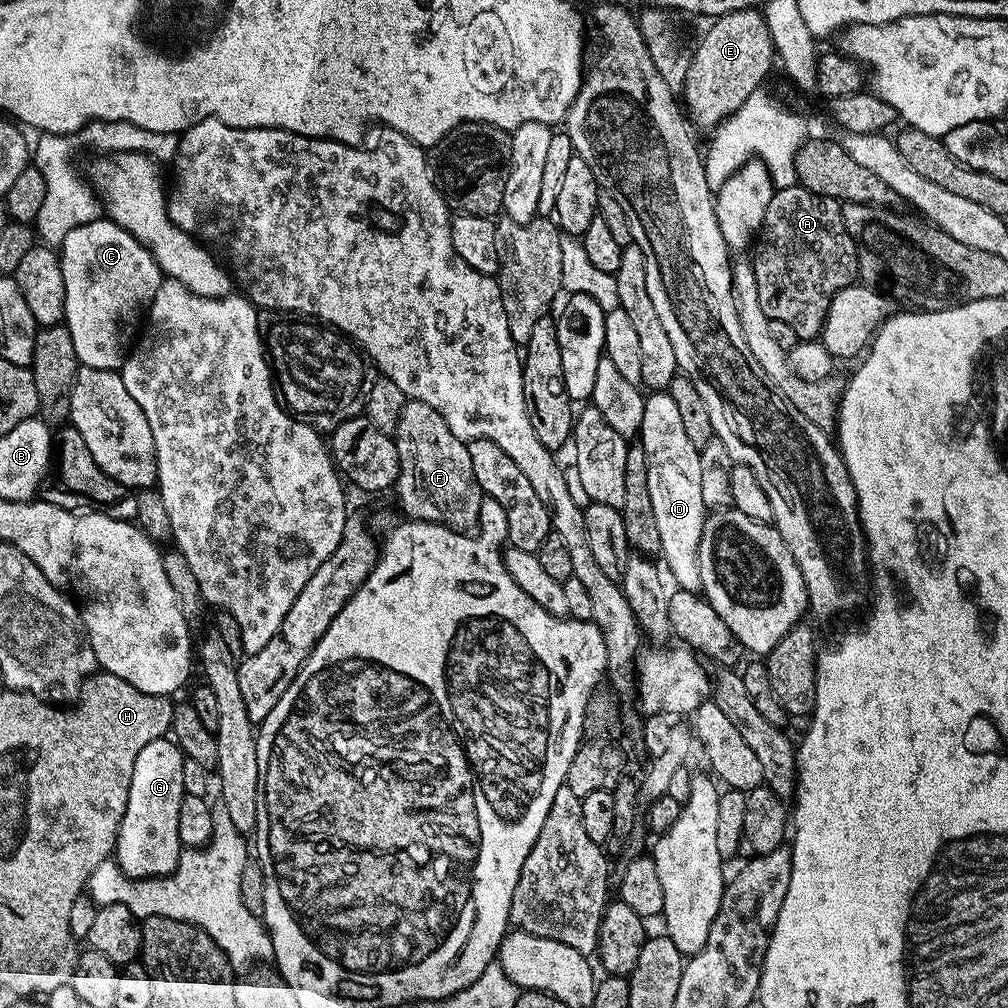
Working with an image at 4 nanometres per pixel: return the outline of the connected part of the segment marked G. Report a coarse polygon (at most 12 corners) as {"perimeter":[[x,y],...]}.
{"perimeter":[[168,738],[134,762],[114,859],[133,880],[180,861],[185,755]]}

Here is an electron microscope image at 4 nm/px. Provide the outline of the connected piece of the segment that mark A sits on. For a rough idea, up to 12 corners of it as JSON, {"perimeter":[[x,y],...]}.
{"perimeter":[[773,191],[750,259],[769,320],[821,335],[857,283],[841,201]]}

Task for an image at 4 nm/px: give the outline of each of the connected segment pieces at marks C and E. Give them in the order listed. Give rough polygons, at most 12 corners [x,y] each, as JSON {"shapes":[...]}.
{"shapes":[[[107,218],[58,247],[85,368],[123,368],[162,279]],[[763,11],[715,17],[682,104],[715,130],[763,85],[776,48]]]}

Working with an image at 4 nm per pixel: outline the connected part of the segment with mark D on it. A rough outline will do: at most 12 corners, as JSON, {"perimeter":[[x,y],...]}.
{"perimeter":[[667,390],[644,397],[638,443],[675,587],[700,592],[700,449]]}

